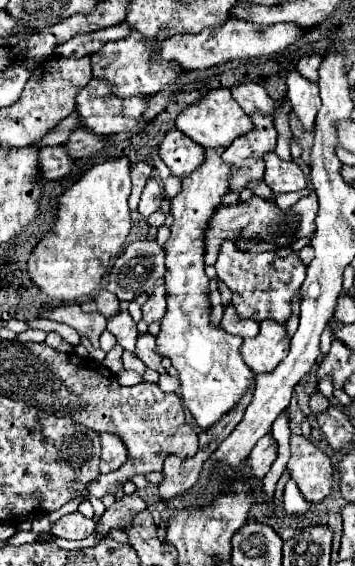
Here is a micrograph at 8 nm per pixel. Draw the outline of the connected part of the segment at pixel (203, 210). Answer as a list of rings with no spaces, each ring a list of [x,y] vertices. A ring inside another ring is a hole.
[[[225,148],[205,150],[205,162],[201,168],[181,180],[181,192],[171,198],[171,236],[165,244],[165,296],[167,312],[161,320],[161,332],[157,336],[157,354],[167,356],[177,368],[181,378],[183,404],[201,428],[211,428],[221,420],[245,394],[253,372],[241,358],[241,336],[227,334],[223,328],[211,324],[209,302],[209,278],[205,274],[205,232],[217,206],[223,204],[223,196],[229,192],[231,168],[221,160]]]

